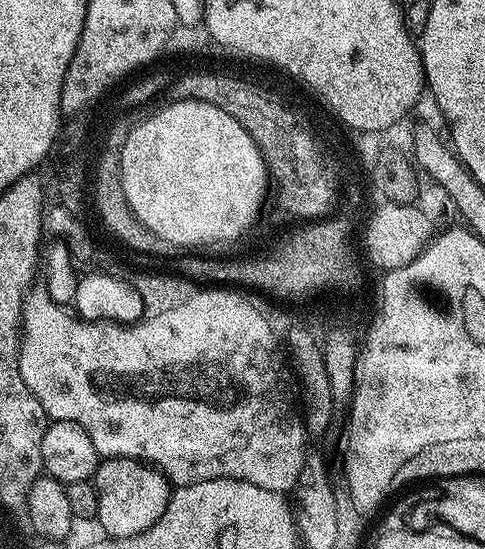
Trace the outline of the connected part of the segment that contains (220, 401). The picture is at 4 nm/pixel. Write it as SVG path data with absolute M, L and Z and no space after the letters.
M220 285L220 295L202 295L204 299L200 307L204 315L200 319L202 323L196 323L196 319L192 319L190 315L190 307L184 307L170 313L152 313L151 316L150 313L144 313L139 322L121 325L112 322L88 322L69 310L67 306L55 303L44 289L35 291L33 290L24 300L20 372L30 393L38 397L49 420L61 419L82 425L82 429L90 433L90 441L94 441L97 456L110 459L139 459L141 463L149 464L162 472L169 484L176 487L185 487L191 483L211 479L241 479L250 485L258 485L262 489L271 491L281 493L296 491L306 450L305 427L301 408L298 406L298 395L295 390L292 392L294 383L286 366L286 355L282 350L282 343L276 340L276 331L272 328L271 321L246 296L239 295L244 293Z

